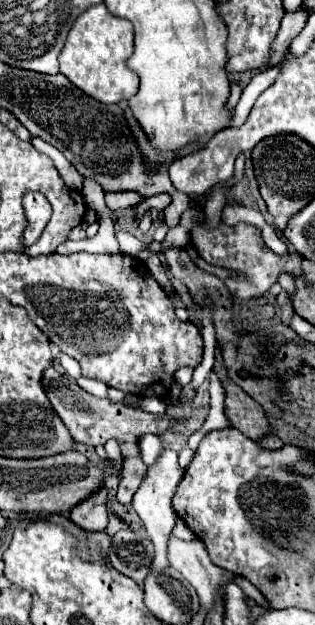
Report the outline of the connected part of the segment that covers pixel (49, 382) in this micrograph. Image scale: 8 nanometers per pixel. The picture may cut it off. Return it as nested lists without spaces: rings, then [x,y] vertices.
[[[47,368],[43,372],[41,384],[45,388],[45,394],[47,394],[53,410],[63,420],[63,424],[67,426],[67,430],[71,432],[75,442],[97,446],[97,444],[105,444],[109,438],[119,440],[121,456],[125,458],[125,468],[123,468],[123,478],[119,482],[116,498],[122,505],[131,504],[133,495],[137,492],[137,488],[139,488],[139,484],[145,476],[145,468],[147,468],[141,462],[137,438],[141,434],[147,434],[147,432],[163,434],[173,424],[173,418],[169,414],[149,414],[149,412],[143,412],[143,410],[135,410],[135,408],[129,408],[129,406],[121,406],[121,404],[113,404],[109,400],[95,398],[95,396],[87,394],[85,390],[81,390],[75,384],[75,380],[59,374],[53,368]]]

